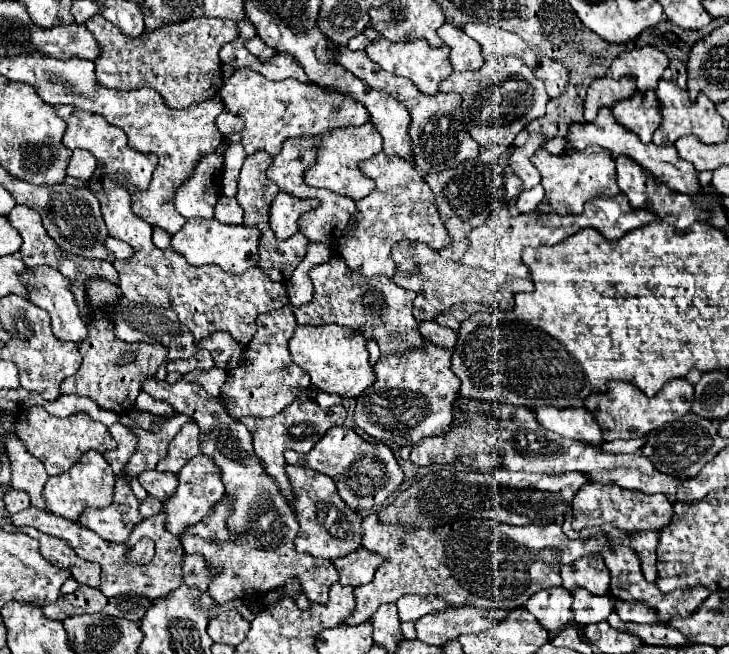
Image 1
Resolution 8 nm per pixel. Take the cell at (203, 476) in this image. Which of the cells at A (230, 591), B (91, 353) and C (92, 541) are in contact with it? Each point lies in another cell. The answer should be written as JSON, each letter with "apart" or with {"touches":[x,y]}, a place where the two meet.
{"A":{"touches":[216,468]},"B":"apart","C":{"touches":[166,525]}}

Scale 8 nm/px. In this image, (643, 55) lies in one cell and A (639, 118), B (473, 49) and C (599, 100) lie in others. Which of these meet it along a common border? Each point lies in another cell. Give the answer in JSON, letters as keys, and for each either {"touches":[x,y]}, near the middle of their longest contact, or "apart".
{"A":{"touches":[645,91]},"B":"apart","C":{"touches":[628,76]}}

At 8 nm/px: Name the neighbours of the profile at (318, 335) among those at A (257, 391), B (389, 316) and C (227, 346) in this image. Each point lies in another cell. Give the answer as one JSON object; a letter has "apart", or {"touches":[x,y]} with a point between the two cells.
{"A":{"touches":[293,361]},"B":{"touches":[336,323]},"C":"apart"}

